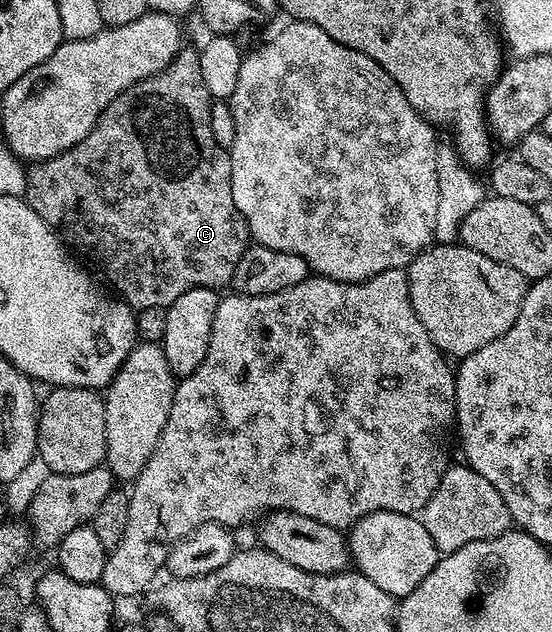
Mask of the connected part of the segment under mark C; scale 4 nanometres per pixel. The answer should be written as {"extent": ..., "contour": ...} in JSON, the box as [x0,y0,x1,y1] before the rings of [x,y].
{"extent":[26,46,249,312],"contour":[[[184,46],[168,67],[161,69],[153,77],[135,83],[125,93],[121,93],[101,113],[97,125],[73,149],[65,149],[52,159],[43,159],[40,163],[30,164],[27,172],[26,201],[31,208],[55,230],[68,248],[74,249],[84,260],[92,259],[103,270],[103,275],[116,287],[124,303],[128,303],[136,312],[154,306],[167,308],[181,293],[198,287],[226,288],[233,277],[233,269],[237,269],[237,261],[247,252],[249,232],[245,217],[237,209],[233,201],[233,185],[231,184],[231,156],[228,148],[217,145],[213,137],[213,129],[209,125],[209,113],[212,105],[209,89],[205,89],[205,81],[201,81],[201,61],[199,51]]]}

